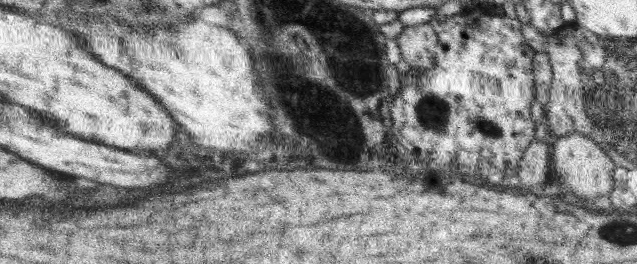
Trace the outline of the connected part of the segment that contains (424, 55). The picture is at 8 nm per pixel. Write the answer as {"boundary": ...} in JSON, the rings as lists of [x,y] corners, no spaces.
{"boundary":[[[427,22],[416,26],[405,26],[396,37],[401,59],[409,63],[411,71],[423,74],[433,67],[437,38],[435,30]]]}

